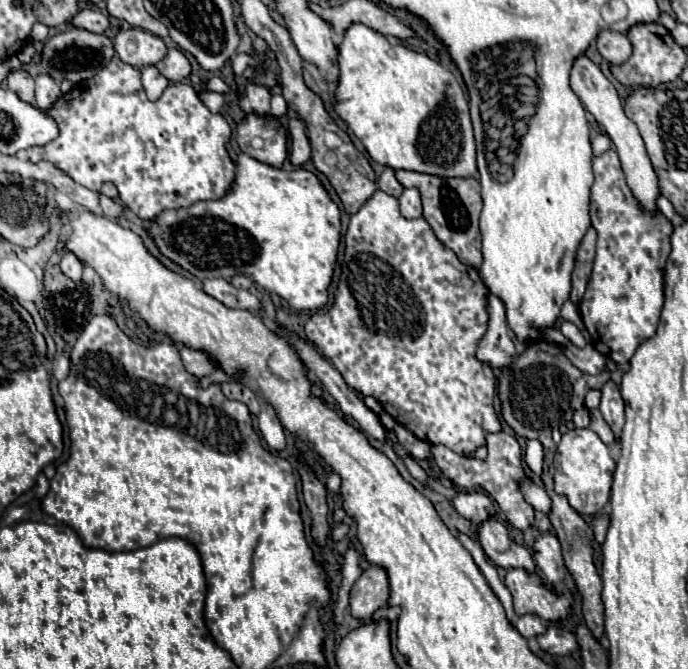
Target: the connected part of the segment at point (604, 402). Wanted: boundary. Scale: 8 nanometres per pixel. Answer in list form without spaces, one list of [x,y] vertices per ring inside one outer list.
[[[606,382],[604,388],[602,388],[600,412],[602,412],[604,420],[610,424],[610,428],[614,430],[614,434],[618,438],[620,430],[624,426],[624,402],[622,402],[620,390],[618,390],[618,386],[614,382]]]

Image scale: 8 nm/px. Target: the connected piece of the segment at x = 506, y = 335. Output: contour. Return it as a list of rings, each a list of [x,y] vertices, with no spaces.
[[[493,294],[488,295],[488,330],[478,346],[476,358],[490,364],[492,368],[504,368],[512,362],[516,350],[510,338],[510,328],[506,326],[504,302]]]

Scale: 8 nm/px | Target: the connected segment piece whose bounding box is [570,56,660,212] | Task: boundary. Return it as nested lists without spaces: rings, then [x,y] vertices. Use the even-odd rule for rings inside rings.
[[[580,56],[574,62],[572,74],[570,74],[570,86],[572,90],[578,94],[578,98],[582,100],[582,104],[586,106],[586,110],[596,118],[598,126],[610,136],[610,140],[616,146],[616,152],[620,156],[622,162],[622,170],[626,176],[626,184],[632,190],[634,198],[638,200],[638,206],[644,212],[660,212],[660,208],[656,206],[656,200],[660,196],[660,186],[658,186],[658,176],[654,174],[652,162],[646,154],[646,146],[642,142],[642,136],[638,132],[638,128],[634,126],[634,122],[630,122],[630,118],[624,114],[622,110],[622,102],[618,98],[616,88],[612,86],[612,82],[602,74],[602,70],[588,58],[588,56]]]

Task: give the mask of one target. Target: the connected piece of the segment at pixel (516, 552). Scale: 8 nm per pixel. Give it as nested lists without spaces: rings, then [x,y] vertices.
[[[486,518],[484,522],[480,522],[476,526],[476,538],[480,542],[480,546],[484,548],[486,556],[502,568],[526,568],[528,572],[536,572],[534,560],[530,556],[530,552],[512,542],[508,538],[508,530],[502,522],[498,522],[496,518]]]

